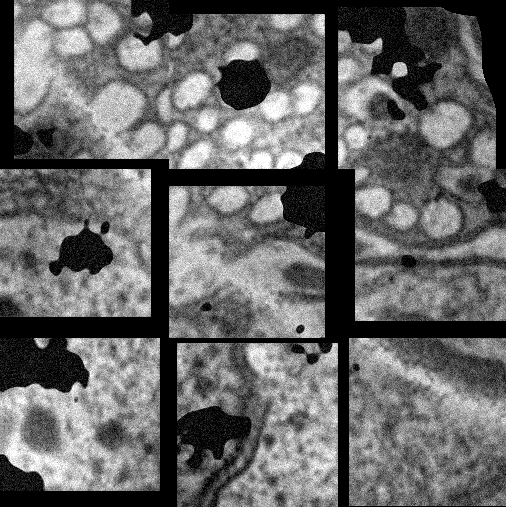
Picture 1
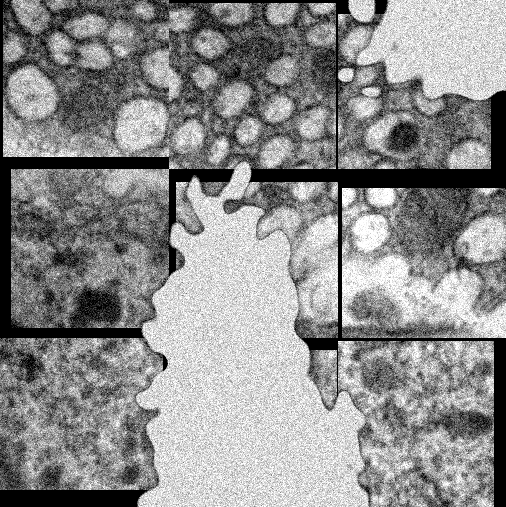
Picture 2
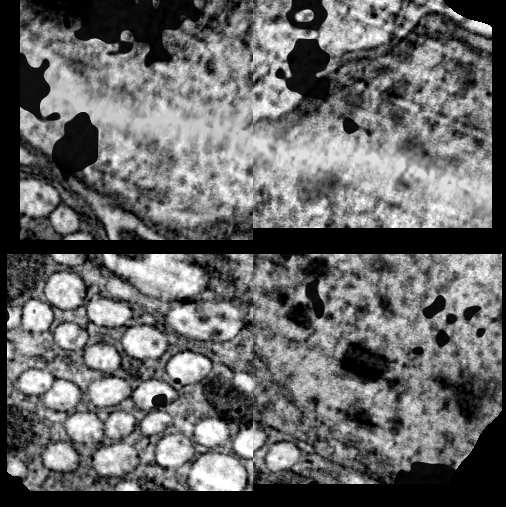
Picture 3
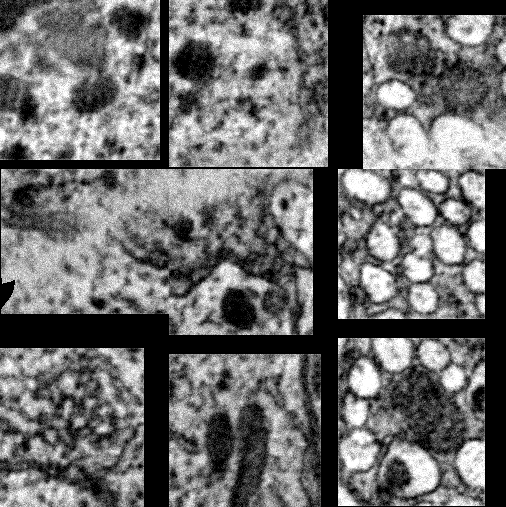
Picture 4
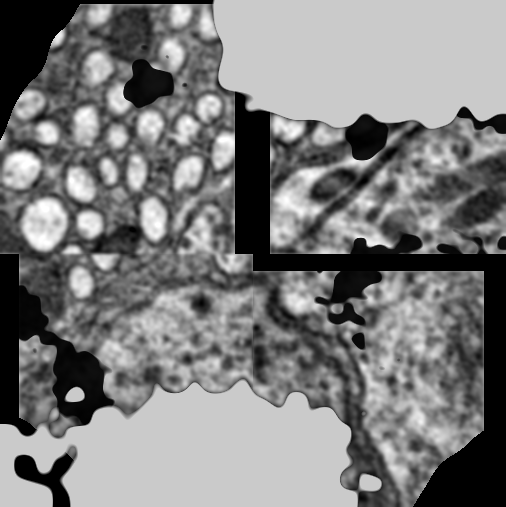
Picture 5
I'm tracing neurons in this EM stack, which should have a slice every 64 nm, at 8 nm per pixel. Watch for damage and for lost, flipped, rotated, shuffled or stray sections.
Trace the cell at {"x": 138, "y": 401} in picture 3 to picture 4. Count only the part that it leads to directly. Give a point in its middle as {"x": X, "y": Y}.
{"x": 415, "y": 207}

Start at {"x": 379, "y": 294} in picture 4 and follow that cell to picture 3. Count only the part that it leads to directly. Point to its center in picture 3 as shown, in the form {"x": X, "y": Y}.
{"x": 103, "y": 312}

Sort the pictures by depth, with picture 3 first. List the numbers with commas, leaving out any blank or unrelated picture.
3, 2, 5, 1, 4

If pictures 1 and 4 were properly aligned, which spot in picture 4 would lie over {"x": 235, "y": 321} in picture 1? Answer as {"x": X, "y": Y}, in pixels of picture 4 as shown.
{"x": 265, "y": 267}

